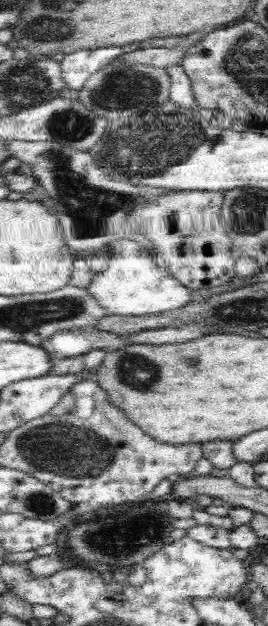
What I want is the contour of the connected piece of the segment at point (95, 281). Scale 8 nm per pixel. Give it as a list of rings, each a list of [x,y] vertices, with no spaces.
[[[128,237],[110,240],[105,246],[109,258],[106,269],[93,272],[91,281],[83,289],[95,303],[105,310],[105,315],[148,316],[158,312],[172,311],[190,303],[190,289],[173,276],[167,276],[154,259],[138,257],[138,249],[132,249],[134,241]]]

